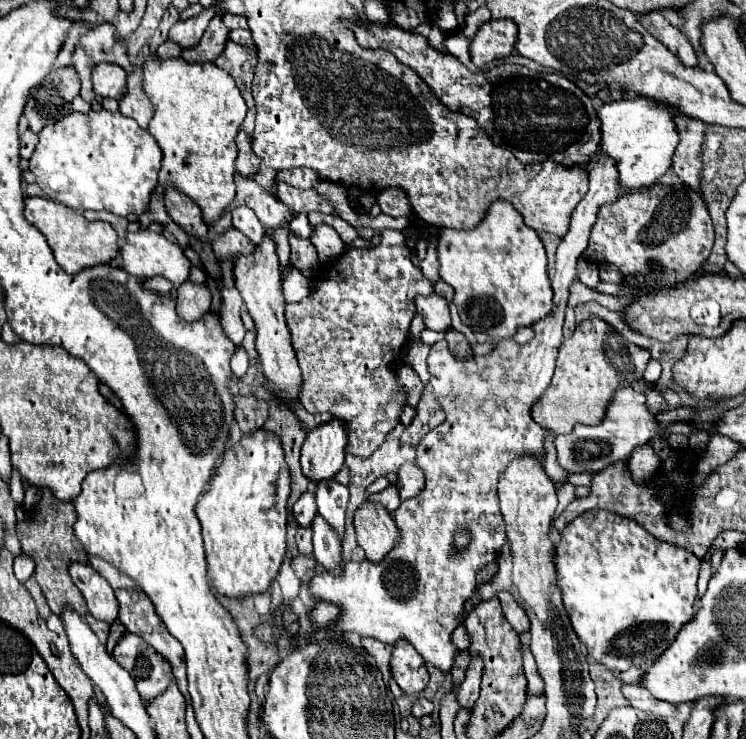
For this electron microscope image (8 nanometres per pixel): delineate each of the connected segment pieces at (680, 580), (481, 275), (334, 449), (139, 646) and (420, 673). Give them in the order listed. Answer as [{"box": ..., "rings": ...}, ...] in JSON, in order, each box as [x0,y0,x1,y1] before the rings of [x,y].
[{"box":[554,510,700,672],"rings":[[[588,510],[574,518],[560,532],[560,544],[554,548],[554,566],[562,602],[578,640],[586,646],[592,660],[610,670],[624,672],[630,666],[650,666],[694,614],[700,560],[684,548],[656,540],[636,520],[610,510]]]},{"box":[436,200,552,342],"rings":[[[496,200],[490,204],[486,216],[474,230],[442,228],[438,234],[436,254],[440,260],[442,280],[454,288],[454,304],[462,322],[476,332],[488,334],[496,342],[510,338],[520,326],[532,326],[552,310],[552,288],[546,270],[544,244],[538,234],[524,224],[522,216],[510,202]]]},{"box":[302,418,346,482],"rings":[[[338,418],[310,430],[302,446],[302,472],[316,482],[334,478],[344,466],[346,440],[346,426]]]},{"box":[112,632,174,700],"rings":[[[126,632],[116,644],[112,656],[136,680],[136,690],[142,700],[162,694],[174,678],[170,664],[136,634]]]},{"box":[390,642,428,694],"rings":[[[408,642],[394,644],[390,672],[404,694],[418,694],[428,684],[428,670],[424,658],[412,646],[408,646]]]}]

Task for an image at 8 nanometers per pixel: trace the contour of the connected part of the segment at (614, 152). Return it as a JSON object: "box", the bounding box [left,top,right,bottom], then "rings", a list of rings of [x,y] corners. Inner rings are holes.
{"box":[596,98,678,188],"rings":[[[630,98],[608,102],[596,110],[602,122],[602,142],[600,154],[616,162],[618,184],[626,188],[650,188],[658,178],[670,168],[674,150],[678,146],[678,134],[672,122],[672,112],[656,108],[656,102],[650,98]]]}

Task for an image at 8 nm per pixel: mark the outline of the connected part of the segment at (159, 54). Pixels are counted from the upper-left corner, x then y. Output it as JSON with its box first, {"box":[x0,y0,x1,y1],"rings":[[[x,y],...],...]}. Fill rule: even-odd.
{"box":[156,40,182,60],"rings":[[[166,40],[158,50],[156,50],[156,58],[160,60],[168,60],[168,58],[178,58],[182,52],[182,48],[178,48],[174,42]]]}

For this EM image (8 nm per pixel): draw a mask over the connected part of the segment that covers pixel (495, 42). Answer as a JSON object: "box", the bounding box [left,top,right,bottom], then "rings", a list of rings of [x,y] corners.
{"box":[470,20,516,68],"rings":[[[512,20],[484,22],[470,40],[470,58],[482,68],[484,64],[512,54],[516,42],[516,24]]]}

